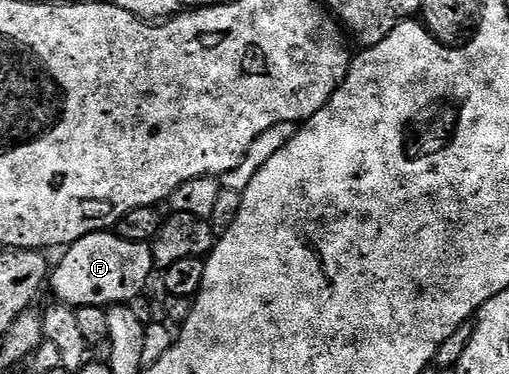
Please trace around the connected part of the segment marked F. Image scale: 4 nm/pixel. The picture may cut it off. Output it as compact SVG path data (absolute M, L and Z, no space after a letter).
M103 230L100 232L93 232L92 234L88 234L84 238L80 238L75 244L69 245L61 253L62 261L59 262L58 265L53 265L52 271L49 273L48 276L48 288L51 288L52 291L54 291L54 296L59 305L65 306L67 308L73 308L75 310L81 310L83 308L104 308L104 309L111 309L115 306L126 306L129 305L129 300L134 300L137 298L138 295L142 292L142 287L145 286L146 283L149 282L150 276L146 272L142 272L142 252L144 256L144 248L141 243L130 243L128 241L122 241L116 238L114 234L111 231Z

